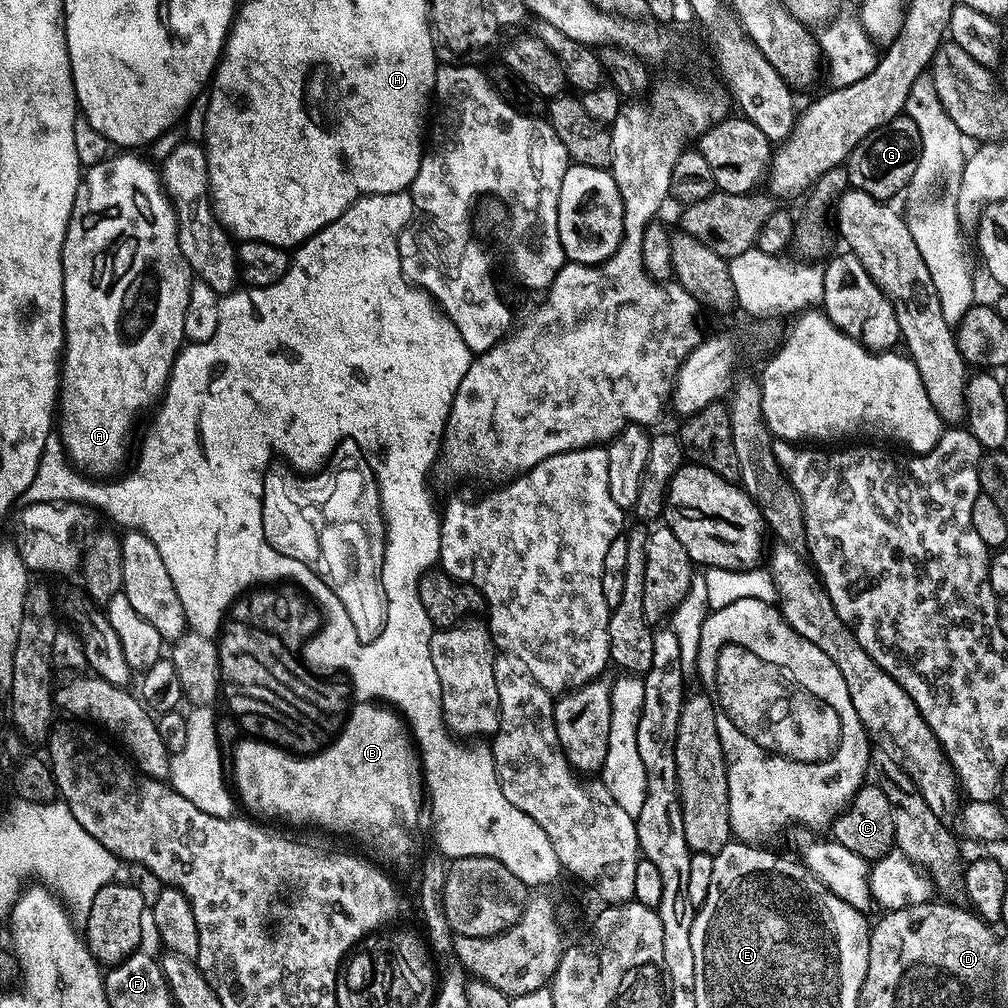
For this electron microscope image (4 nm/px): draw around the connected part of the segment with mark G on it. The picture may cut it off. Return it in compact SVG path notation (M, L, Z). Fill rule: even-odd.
M908 115L895 116L890 122L878 126L878 130L870 130L852 153L847 156L849 185L870 194L876 200L891 201L905 191L918 165L919 155L922 154L922 137L918 126Z

